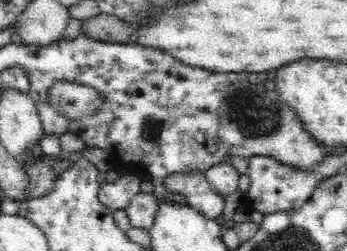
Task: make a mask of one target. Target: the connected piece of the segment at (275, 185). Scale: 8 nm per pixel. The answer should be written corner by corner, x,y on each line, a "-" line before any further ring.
265,156
250,157
247,174
250,178
250,187
244,193
246,204
250,210
256,210
264,216
298,210
310,200
314,188
320,182
320,177
313,171
298,170

